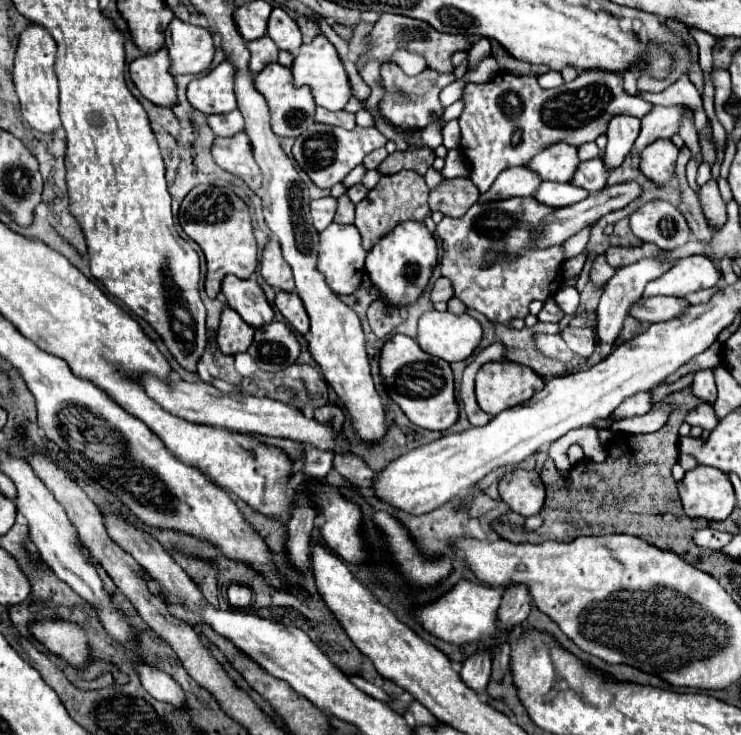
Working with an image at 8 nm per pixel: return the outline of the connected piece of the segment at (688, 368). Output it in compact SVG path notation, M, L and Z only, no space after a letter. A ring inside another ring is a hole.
M716 340L708 350L704 350L702 354L698 354L696 358L692 358L680 372L676 374L670 374L670 378L666 382L674 382L678 380L680 376L692 372L692 370L700 370L700 368L716 368L720 364L720 350L722 350L722 344Z

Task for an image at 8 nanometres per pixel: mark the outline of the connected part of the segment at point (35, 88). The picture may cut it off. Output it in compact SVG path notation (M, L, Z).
M30 24L20 34L18 54L14 62L14 86L20 98L20 112L26 122L44 134L50 134L62 126L60 122L60 102L58 102L58 82L54 74L54 54L56 44L54 38L40 26Z

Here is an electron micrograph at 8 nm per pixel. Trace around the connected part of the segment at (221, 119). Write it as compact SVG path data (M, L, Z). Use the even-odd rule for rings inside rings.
M232 110L228 114L208 116L208 124L216 136L234 136L236 132L244 130L244 116L240 110Z

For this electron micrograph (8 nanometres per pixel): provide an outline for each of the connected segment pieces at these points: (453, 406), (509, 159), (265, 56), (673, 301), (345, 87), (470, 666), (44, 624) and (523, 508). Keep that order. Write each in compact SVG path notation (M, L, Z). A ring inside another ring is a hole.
M396 334L386 340L380 354L380 374L388 396L404 410L412 424L428 430L448 430L458 420L458 402L454 396L454 376L450 364L420 350L414 338Z
M582 70L572 82L566 82L554 90L540 88L534 76L516 76L510 72L500 72L486 84L468 84L464 90L466 106L458 122L462 130L460 148L470 162L470 180L484 194L502 170L510 166L526 166L538 152L556 142L566 142L572 146L592 142L600 134L606 134L606 126L612 116L628 114L642 118L650 108L648 102L665 107L686 104L694 108L696 130L706 130L702 96L690 82L688 74L682 74L678 81L660 93L638 92L640 98L630 96L622 84L624 80L620 74L606 70ZM516 114L520 116L516 118Z
M262 36L258 40L248 42L248 48L250 48L250 54L252 54L250 72L254 72L254 74L264 70L266 64L278 62L278 46L268 36Z
M654 296L654 298L640 298L632 308L630 316L640 322L666 322L678 318L692 306L686 298L672 298L672 296Z
M318 34L310 44L304 44L298 50L294 64L292 64L292 74L294 74L294 84L310 86L316 104L326 110L332 110L332 112L344 110L344 106L352 98L352 86L350 86L348 74L344 70L344 64L340 60L334 44L324 34Z
M480 648L476 652L476 656L470 656L460 670L460 676L464 680L464 684L476 692L486 692L488 680L490 680L490 652L486 652L484 648Z
M42 620L30 630L50 652L62 656L76 668L84 668L88 662L88 638L86 632L64 620Z
M514 470L500 480L500 498L512 512L522 516L536 516L544 506L544 484L538 472Z

